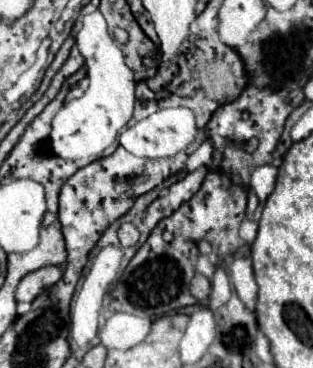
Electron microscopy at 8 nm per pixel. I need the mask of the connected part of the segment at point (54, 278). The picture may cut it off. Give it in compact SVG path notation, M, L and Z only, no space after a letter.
M46 266L46 268L26 274L18 284L16 300L18 302L32 302L40 292L44 292L46 288L56 284L60 280L62 272L64 272L64 266Z

